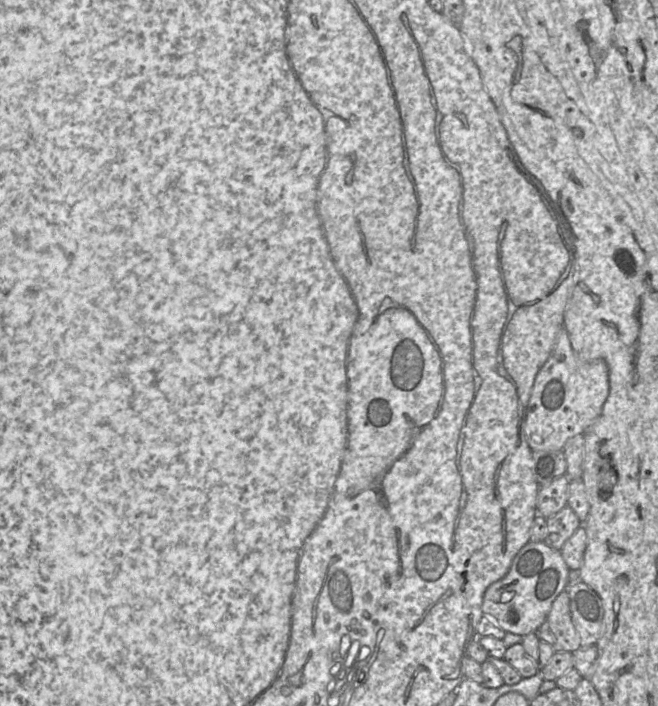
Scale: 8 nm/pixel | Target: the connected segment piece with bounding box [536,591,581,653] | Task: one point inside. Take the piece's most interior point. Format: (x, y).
(558, 630)

